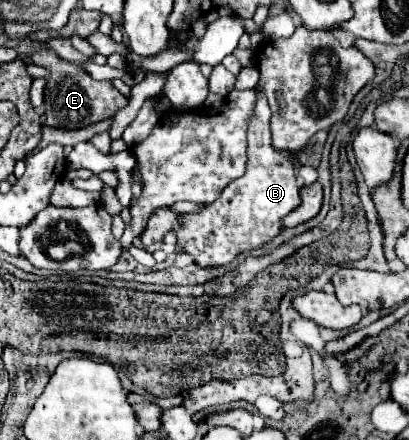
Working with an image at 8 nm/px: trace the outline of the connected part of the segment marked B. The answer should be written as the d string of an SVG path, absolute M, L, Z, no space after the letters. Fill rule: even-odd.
M258 96L258 102L248 124L248 162L244 176L232 180L222 196L196 214L184 214L184 224L176 232L178 244L200 266L222 266L234 260L236 254L258 248L274 238L282 224L282 216L292 212L300 204L296 186L296 168L280 154L270 142L270 108L266 96Z

